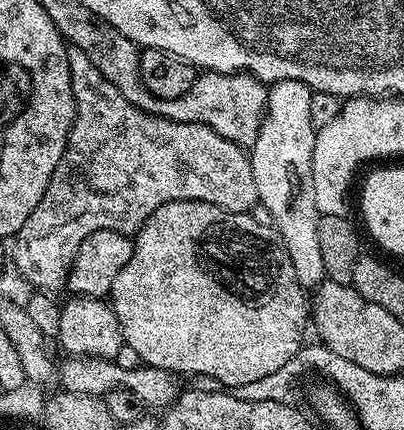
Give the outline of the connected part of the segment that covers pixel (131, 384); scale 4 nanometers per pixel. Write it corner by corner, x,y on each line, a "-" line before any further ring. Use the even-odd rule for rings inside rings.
73,356
64,359
64,361
64,364
60,363
57,368
57,380
58,383
63,383
60,385
64,392
105,398
109,393
116,392
118,388
120,388
121,390
129,390
133,394
137,394
137,398
141,398
141,402
151,410
166,410
170,408
181,393
181,386
179,386
180,377
169,370
149,368
146,366
137,369
123,370
120,366
115,364
114,360
101,360
97,358
89,358
88,356

